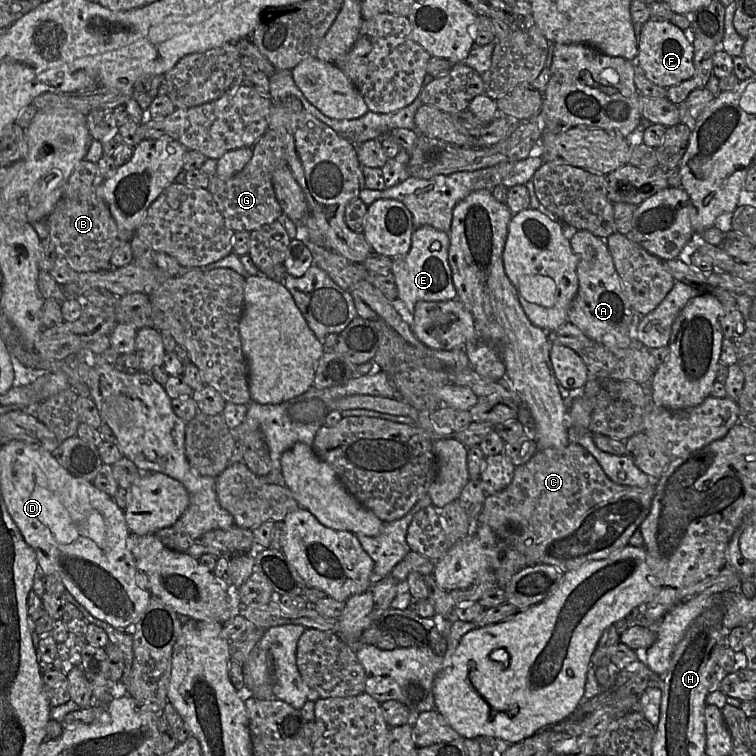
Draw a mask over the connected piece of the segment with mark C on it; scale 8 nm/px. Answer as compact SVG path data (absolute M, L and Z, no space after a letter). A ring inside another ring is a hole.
M570 443L564 449L538 450L527 463L516 467L509 486L486 497L477 524L489 526L505 544L505 552L499 559L499 566L485 573L474 585L449 591L454 605L470 606L488 591L504 589L512 577L526 566L548 564L565 573L624 548L648 516L654 492L655 484L646 487L615 484L605 475L594 457L580 445Z

